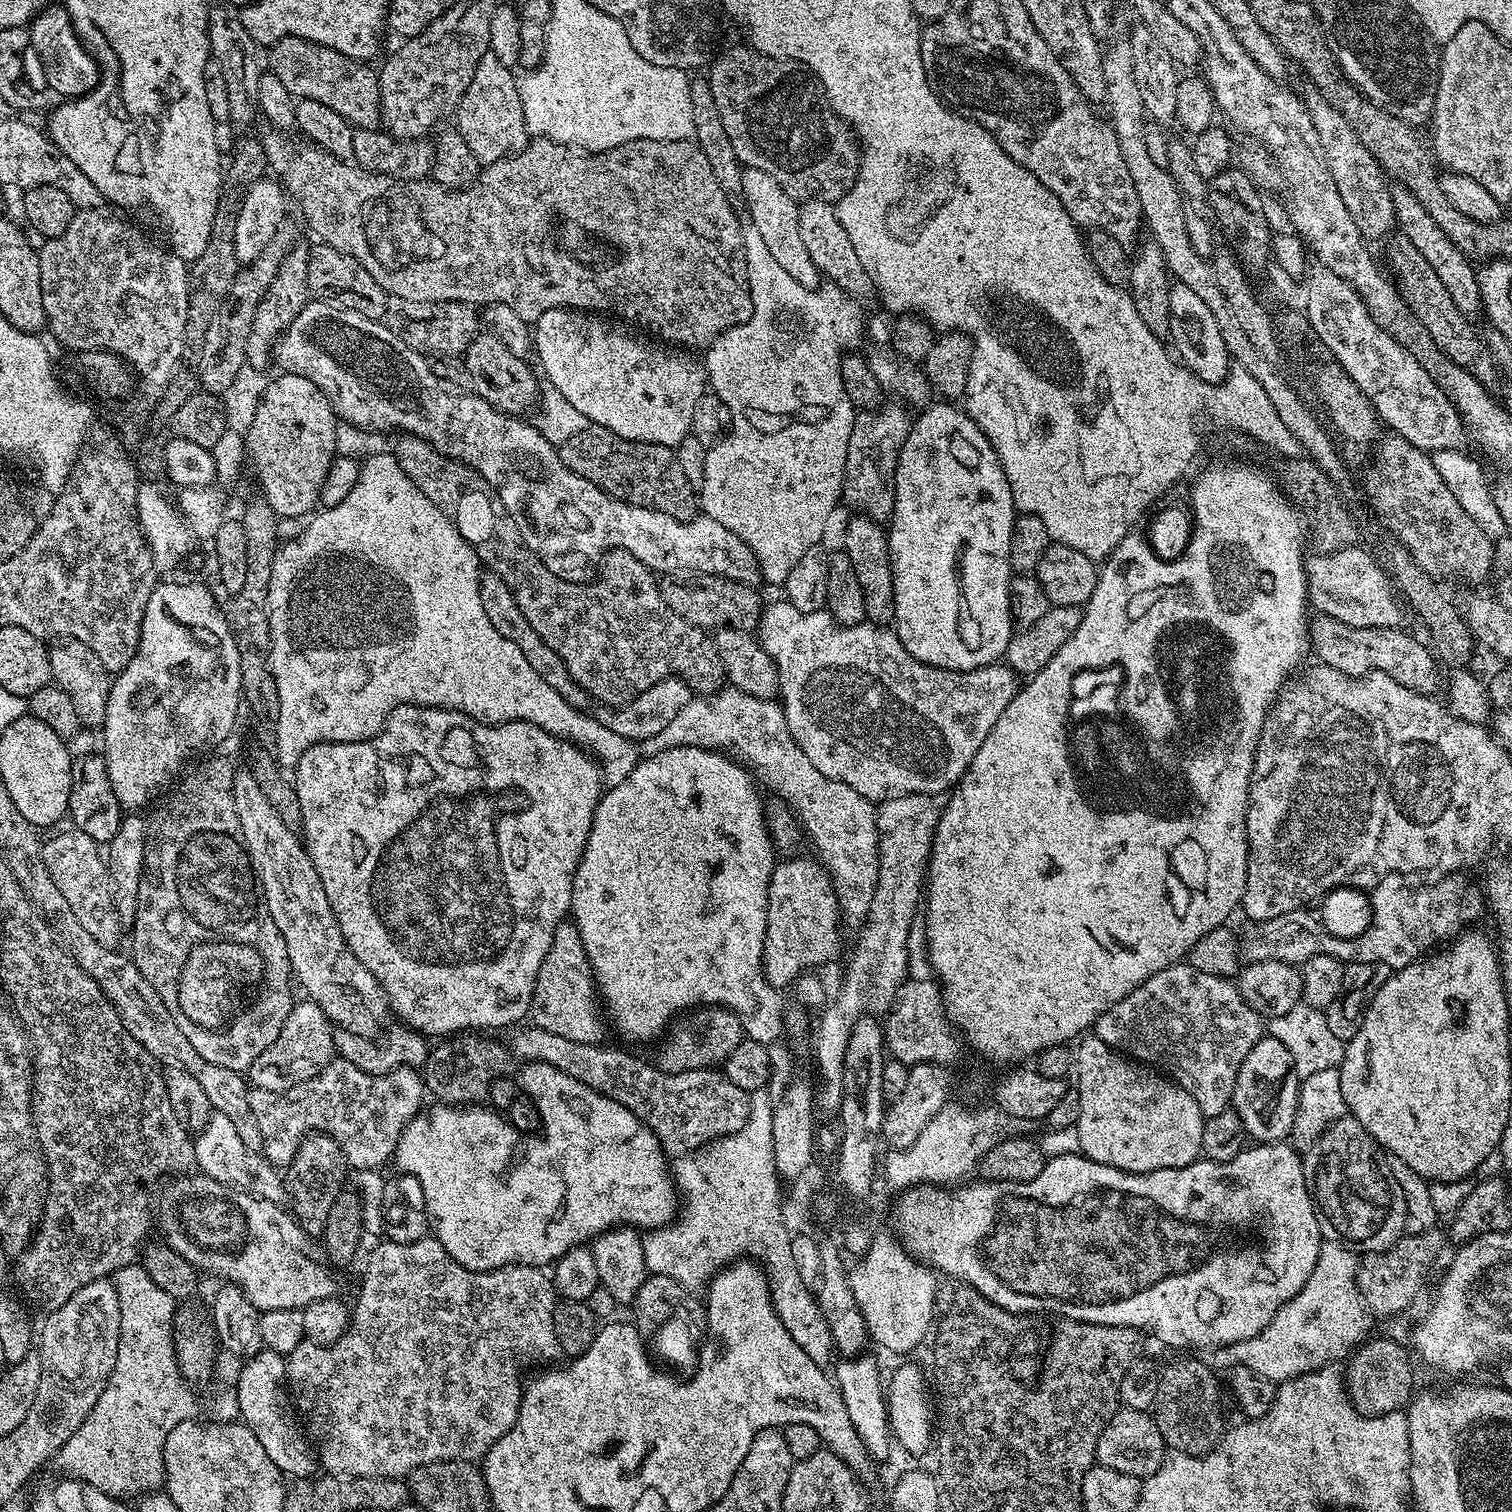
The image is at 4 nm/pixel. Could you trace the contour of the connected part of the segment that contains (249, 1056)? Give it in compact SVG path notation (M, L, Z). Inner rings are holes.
M275 950L268 953L270 964L259 981L258 996L246 1007L234 1020L223 1029L200 1027L190 1023L189 1020L181 1021L181 1028L190 1046L194 1047L206 1062L216 1066L226 1066L226 1070L234 1070L245 1073L259 1055L274 1044L275 1039L282 1032L282 1026L290 1011L296 1003L296 997L292 994L294 989L294 977L292 968L286 963L283 951Z

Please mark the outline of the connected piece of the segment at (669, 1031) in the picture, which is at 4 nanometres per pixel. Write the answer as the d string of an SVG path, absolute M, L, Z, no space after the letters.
M701 1006L687 1014L681 1014L668 1025L660 1044L661 1072L685 1072L699 1068L716 1068L723 1065L741 1040L745 1039L744 1025L739 1016L730 1008Z

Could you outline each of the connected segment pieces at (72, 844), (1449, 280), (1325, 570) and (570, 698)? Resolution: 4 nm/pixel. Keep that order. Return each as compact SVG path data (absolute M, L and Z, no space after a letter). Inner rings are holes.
M75 830L60 832L43 841L44 865L58 890L70 902L70 910L82 922L82 927L91 936L98 938L102 946L116 948L119 945L122 925L118 914L114 910L112 901L112 886L108 882L108 865L102 855L101 845L90 838L90 834L82 834Z
M1393 183L1390 189L1399 235L1410 238L1410 242L1414 242L1414 246L1418 246L1422 258L1426 258L1426 262L1430 262L1430 266L1434 269L1434 274L1438 274L1438 278L1442 278L1442 286L1446 286L1450 298L1454 298L1454 306L1458 306L1460 313L1469 318L1475 318L1476 315L1479 317L1482 309L1480 291L1476 281L1477 271L1474 269L1473 261L1464 256L1462 250L1458 250L1458 246L1454 246L1454 242L1450 242L1450 238L1446 238L1446 234L1442 234L1442 230L1438 230L1438 222L1434 222L1434 218L1430 218L1430 214L1426 214L1422 202L1418 202L1418 198L1414 198L1414 194L1410 194L1410 190L1406 190L1398 183Z
M1353 546L1350 548L1343 548L1337 552L1312 554L1307 557L1306 571L1308 573L1308 603L1317 613L1319 613L1319 615L1329 616L1338 622L1346 622L1346 626L1358 626L1359 628L1400 628L1401 625L1403 625L1402 622L1404 620L1404 612L1400 609L1400 602L1402 606L1401 597L1398 595L1397 589L1393 586L1393 583L1390 581L1385 569L1378 563L1377 557L1375 560L1366 549L1360 547L1361 546Z
M488 570L480 577L480 593L482 594L482 608L486 610L486 618L490 618L490 626L494 626L494 630L498 630L498 634L502 634L502 638L514 642L518 646L518 650L522 650L522 654L526 654L526 662L530 662L530 666L534 666L538 678L542 678L542 682L547 682L553 690L558 690L558 694L570 706L581 710L587 709L587 704L590 704L588 692L582 690L582 686L578 686L578 682L574 682L574 678L570 674L570 670L566 670L562 658L558 658L558 654L554 654L554 650L550 650L550 646L546 646L546 642L542 642L538 630L534 630L534 626L530 626L530 622L526 622L526 614L522 614L514 594L510 594L510 586L506 586L506 582L502 582L502 578L498 578L496 572Z

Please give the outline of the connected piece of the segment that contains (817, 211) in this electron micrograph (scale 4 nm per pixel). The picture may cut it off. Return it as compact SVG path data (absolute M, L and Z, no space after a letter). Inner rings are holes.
M805 200L798 210L798 231L805 244L810 258L814 258L814 266L818 266L821 277L828 276L833 285L847 293L857 302L863 302L877 295L876 284L872 275L862 266L862 258L858 258L858 250L850 242L846 230L842 230L842 222L838 222L835 207L827 200Z

